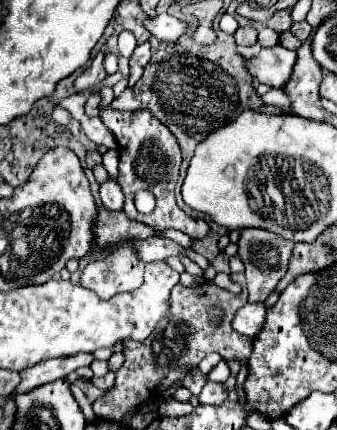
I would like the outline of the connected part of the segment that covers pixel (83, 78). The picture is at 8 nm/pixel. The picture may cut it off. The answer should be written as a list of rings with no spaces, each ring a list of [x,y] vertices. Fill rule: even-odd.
[[[97,53],[95,59],[93,59],[93,63],[75,79],[75,91],[77,91],[77,93],[99,85],[99,83],[107,77],[105,67],[103,67],[103,57],[105,57],[103,53]]]

